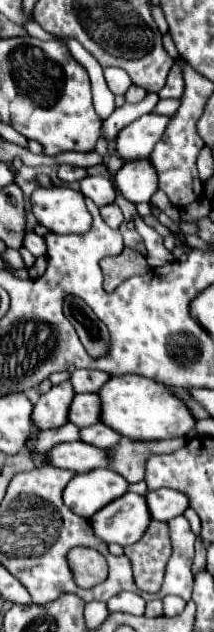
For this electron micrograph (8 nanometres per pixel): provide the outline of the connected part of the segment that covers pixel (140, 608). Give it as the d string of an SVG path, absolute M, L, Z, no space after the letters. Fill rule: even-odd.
M121 592L117 596L113 596L109 602L109 612L121 610L121 612L131 613L136 616L141 616L145 612L146 602L138 594L131 594L131 592Z

